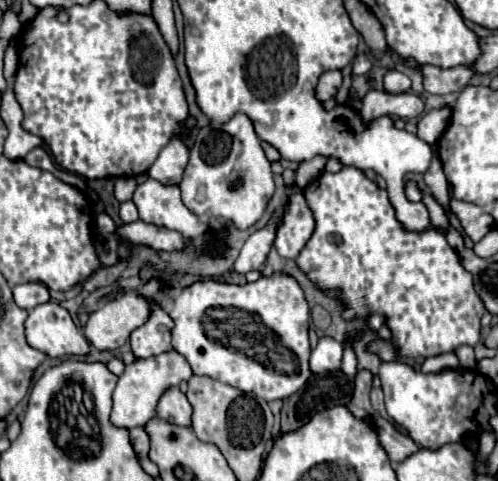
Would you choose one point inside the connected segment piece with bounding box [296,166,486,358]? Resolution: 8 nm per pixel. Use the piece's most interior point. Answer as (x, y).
(360, 254)

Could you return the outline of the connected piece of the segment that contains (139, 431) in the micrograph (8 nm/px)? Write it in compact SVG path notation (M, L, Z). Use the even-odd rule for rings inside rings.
M144 426L132 428L132 430L130 430L130 440L132 440L132 446L134 446L134 450L136 450L138 456L146 456L146 454L148 454L150 436L148 436L148 432L144 430Z

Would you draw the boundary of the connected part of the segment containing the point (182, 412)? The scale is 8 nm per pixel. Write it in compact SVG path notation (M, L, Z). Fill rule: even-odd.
M170 388L162 394L158 402L158 418L168 420L170 424L192 426L192 406L178 388Z

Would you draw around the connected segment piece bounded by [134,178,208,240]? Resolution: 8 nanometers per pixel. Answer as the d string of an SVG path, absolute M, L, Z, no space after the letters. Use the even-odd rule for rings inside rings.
M148 178L148 182L138 184L134 204L138 206L140 220L148 220L148 224L164 224L164 228L172 228L191 240L208 228L204 220L184 206L178 186L162 186Z

